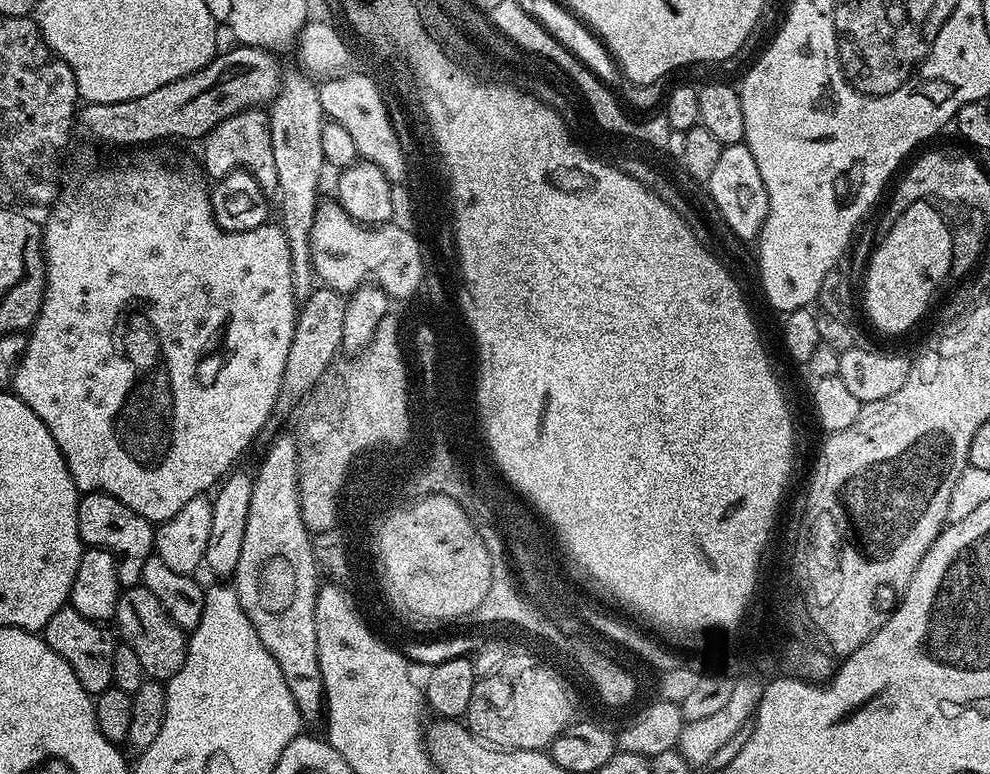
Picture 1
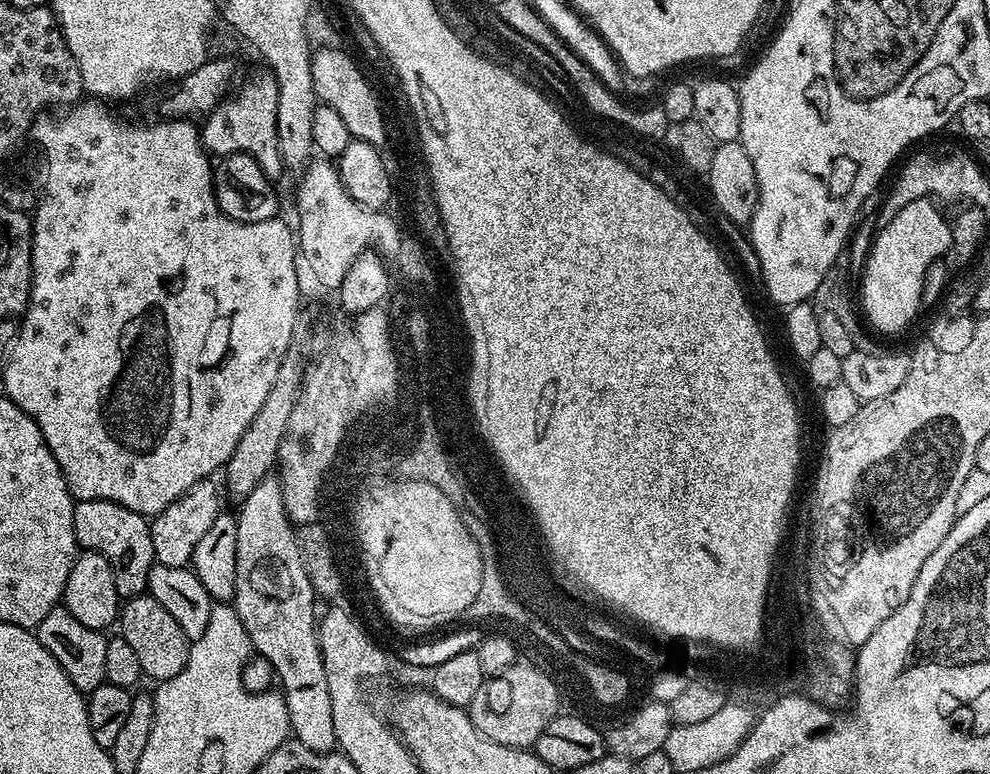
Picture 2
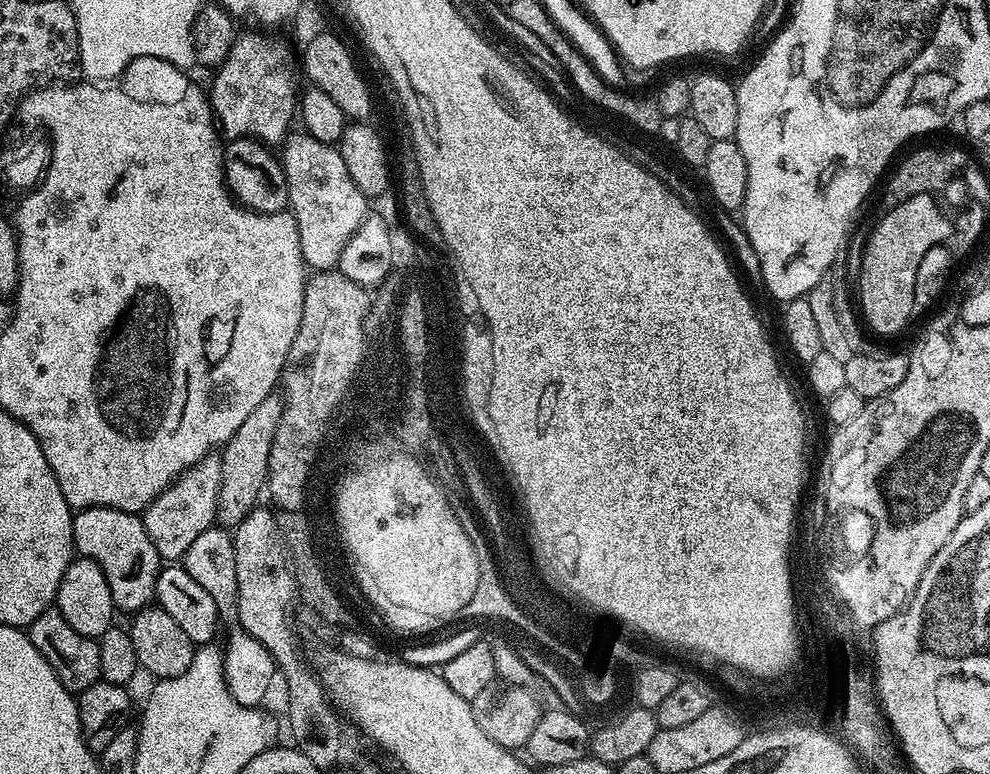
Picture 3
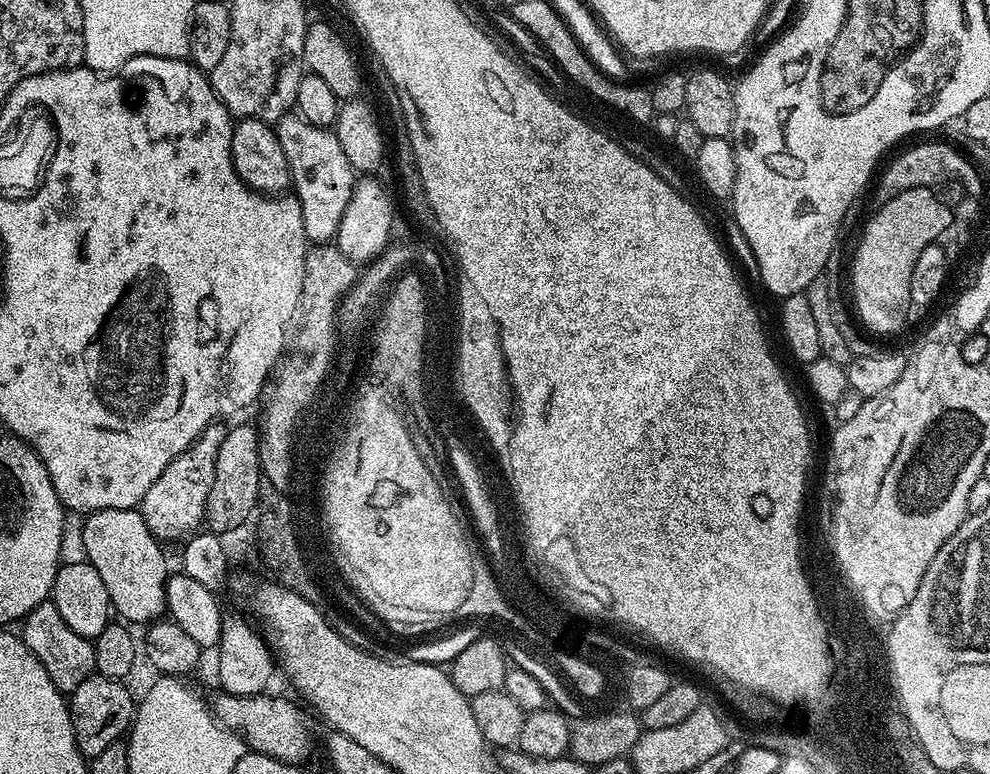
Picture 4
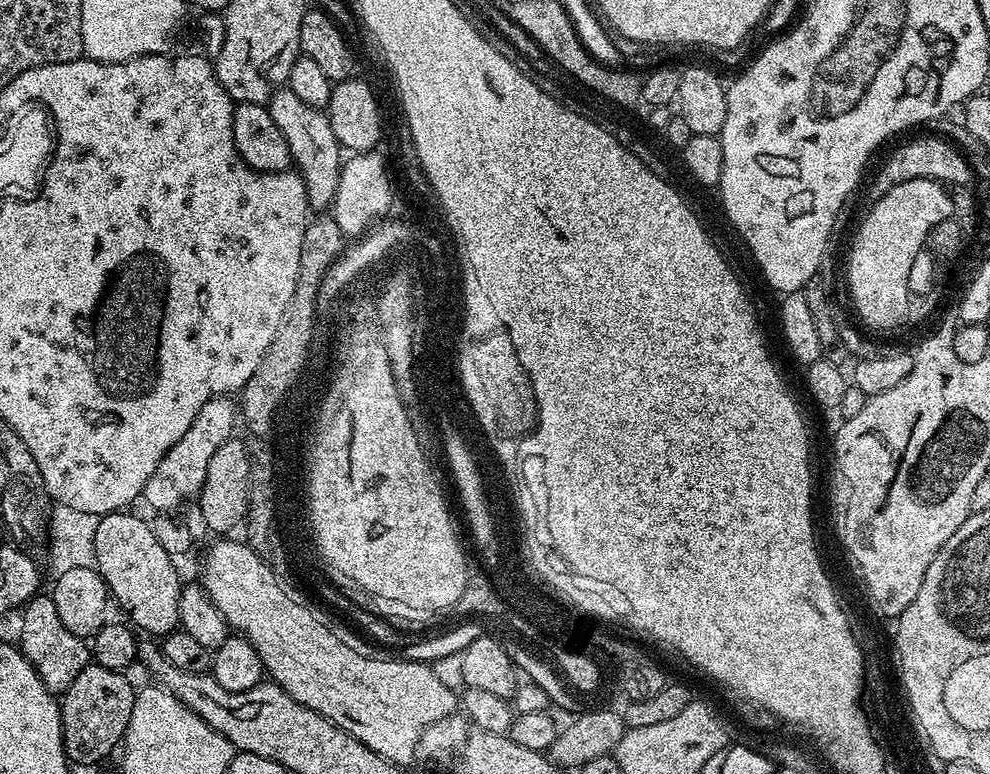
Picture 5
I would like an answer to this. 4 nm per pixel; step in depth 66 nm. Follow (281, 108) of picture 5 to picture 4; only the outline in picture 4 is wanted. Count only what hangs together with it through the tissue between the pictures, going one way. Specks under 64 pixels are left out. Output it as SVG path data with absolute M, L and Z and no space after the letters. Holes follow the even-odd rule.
M287 114L274 124L278 134L278 142L282 142L282 150L286 153L286 162L290 170L290 188L296 201L302 206L302 226L306 228L309 241L328 242L335 237L338 226L342 222L342 214L352 197L354 170L350 166L350 158L342 150L342 142L338 142L332 128L319 128L303 120L299 114Z

